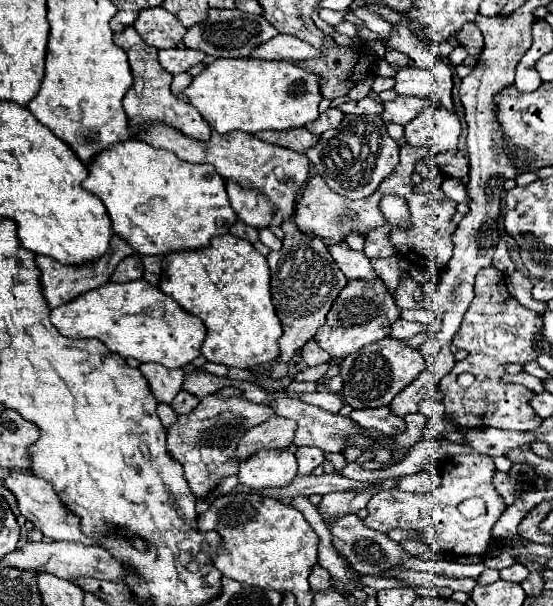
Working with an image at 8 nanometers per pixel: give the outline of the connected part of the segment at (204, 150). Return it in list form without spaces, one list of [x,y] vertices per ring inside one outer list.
[[[150,125],[148,129],[138,129],[136,133],[134,131],[130,131],[130,133],[134,139],[140,139],[152,147],[172,151],[182,161],[210,163],[224,179],[244,185],[244,189],[264,191],[270,197],[270,201],[276,205],[276,217],[274,217],[272,225],[282,225],[282,221],[292,217],[292,211],[296,205],[296,193],[308,177],[310,161],[304,153],[296,153],[296,151],[290,151],[290,149],[284,149],[278,145],[264,143],[252,135],[246,135],[246,133],[228,133],[228,137],[224,137],[212,129],[208,141],[196,141],[196,139],[180,133],[178,129],[174,131],[168,125]]]

